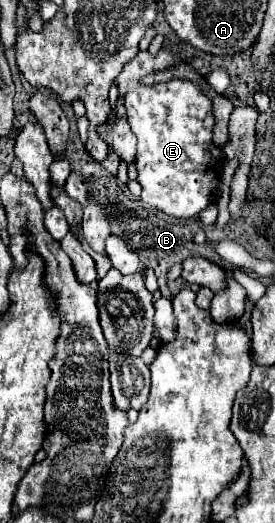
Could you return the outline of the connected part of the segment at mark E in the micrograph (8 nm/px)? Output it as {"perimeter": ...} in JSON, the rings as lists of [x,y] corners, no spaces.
{"perimeter":[[[139,51],[137,57],[123,67],[117,83],[119,93],[125,95],[129,107],[127,119],[131,131],[137,137],[135,167],[137,181],[143,187],[141,199],[167,215],[193,217],[215,201],[219,189],[217,179],[221,175],[225,155],[211,139],[211,101],[197,85],[185,79],[171,79],[153,85],[139,83],[143,75],[173,65],[177,65],[177,59],[167,51],[159,51],[157,57],[151,57],[147,51]]]}

